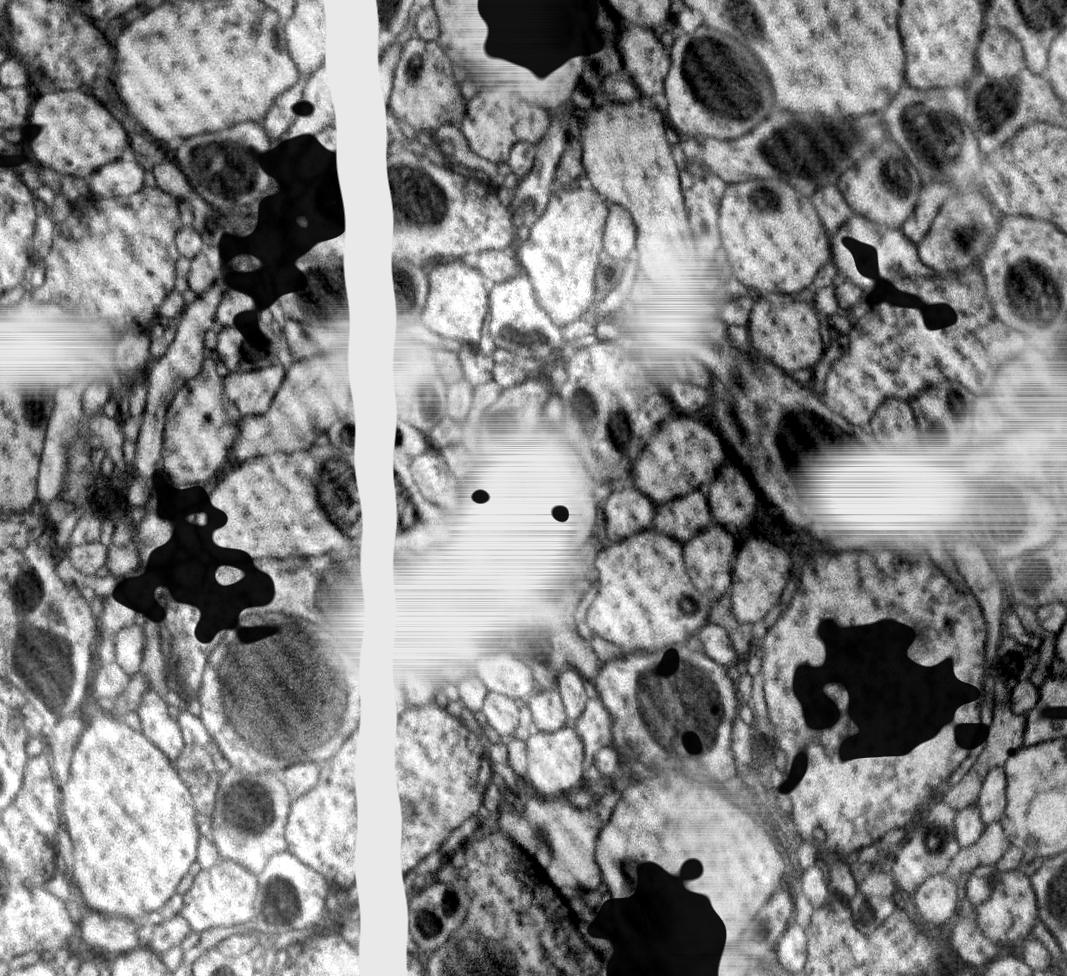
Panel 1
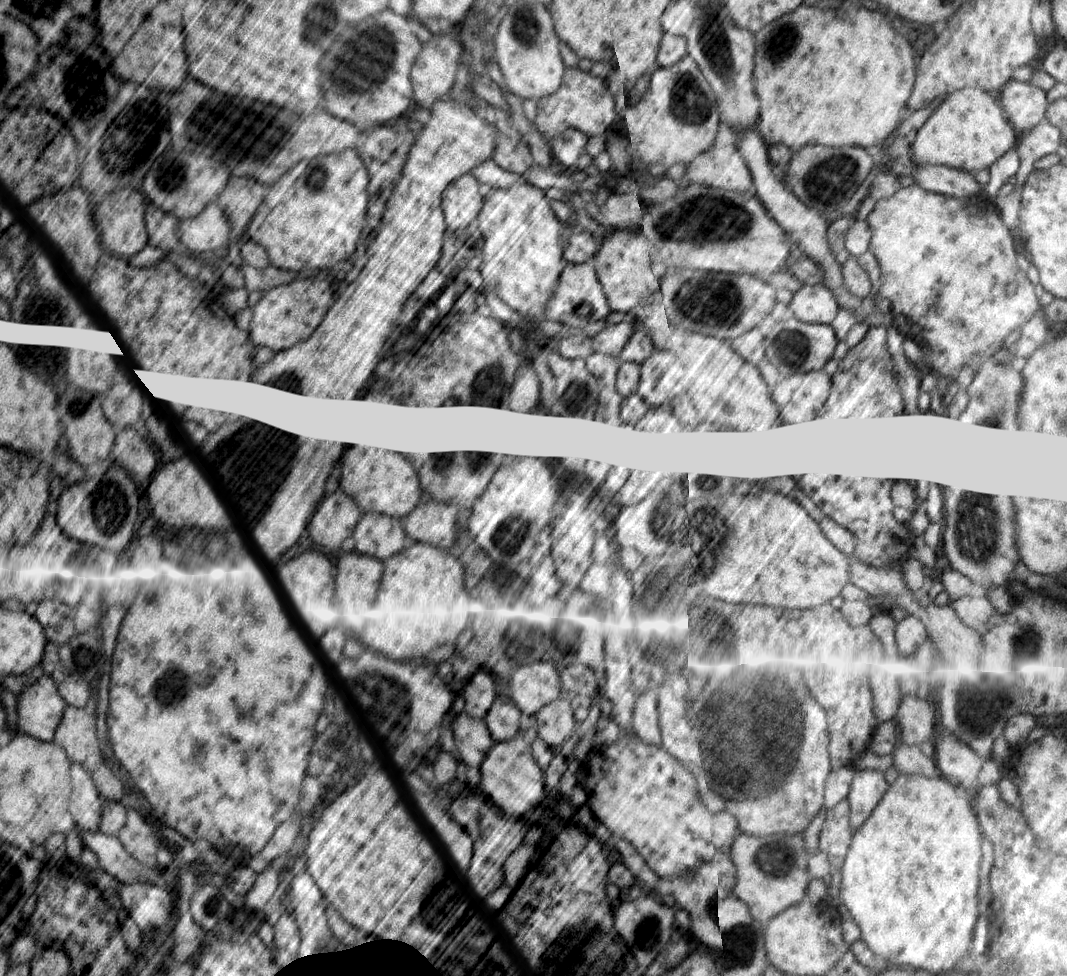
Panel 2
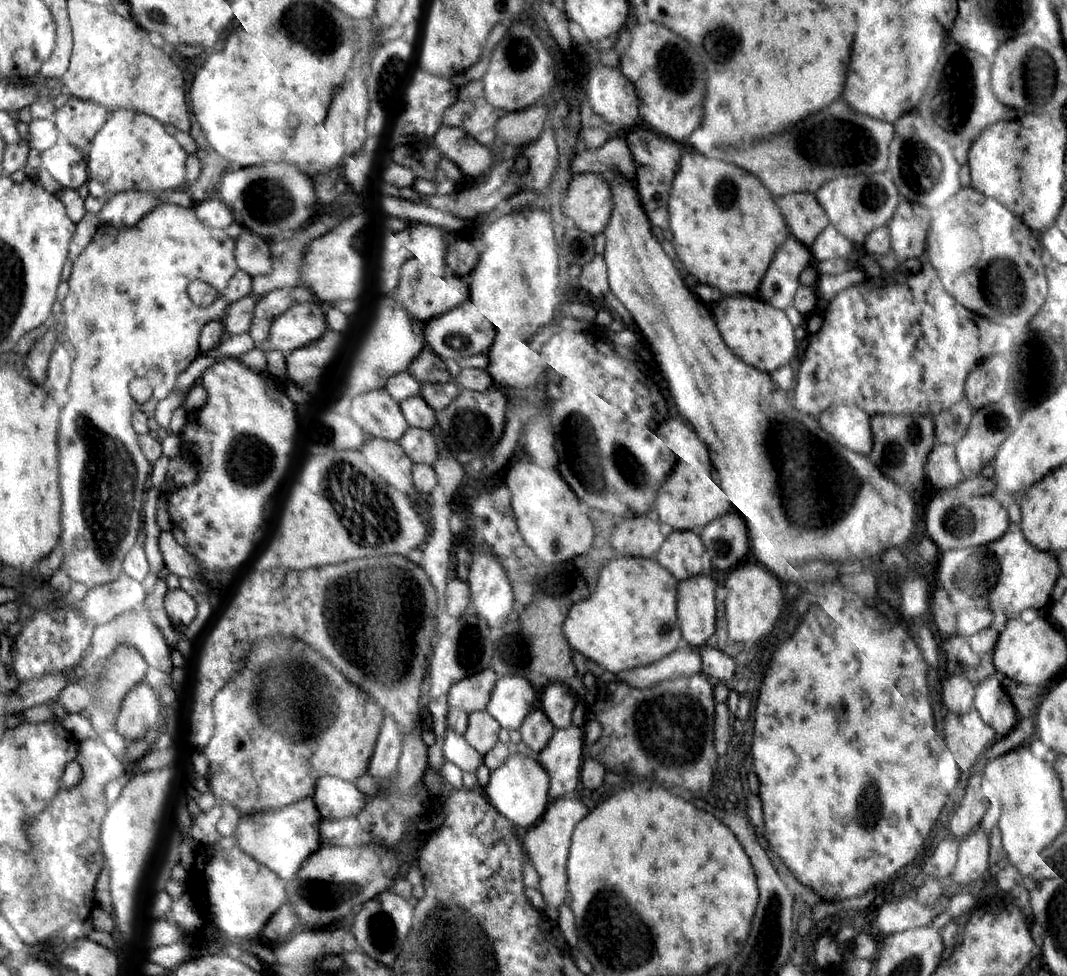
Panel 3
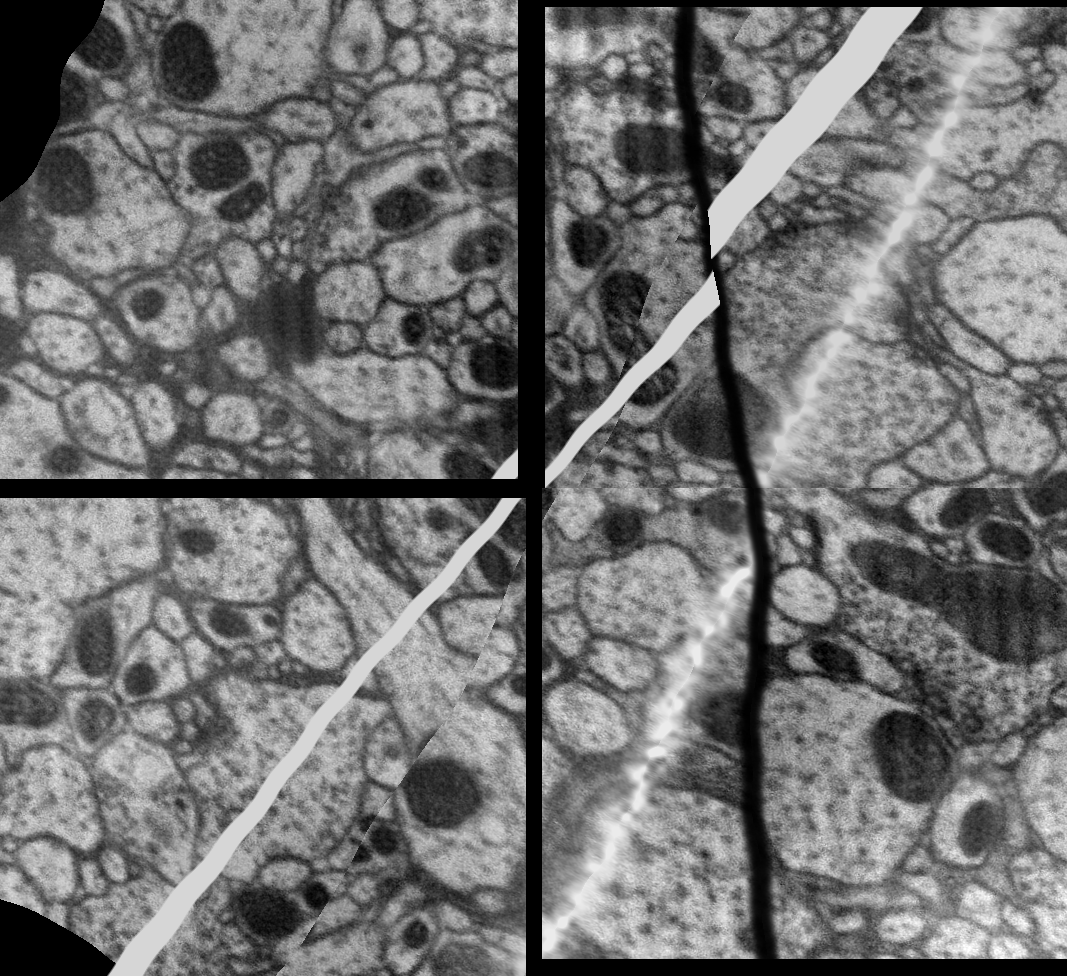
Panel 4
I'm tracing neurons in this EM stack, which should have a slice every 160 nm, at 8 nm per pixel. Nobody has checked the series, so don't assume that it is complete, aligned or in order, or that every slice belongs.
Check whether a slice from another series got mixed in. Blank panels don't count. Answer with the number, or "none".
none

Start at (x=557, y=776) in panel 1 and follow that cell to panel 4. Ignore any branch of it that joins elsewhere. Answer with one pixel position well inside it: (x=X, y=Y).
(x=802, y=596)

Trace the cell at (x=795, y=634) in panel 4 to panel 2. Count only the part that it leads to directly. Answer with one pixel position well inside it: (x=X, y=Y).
(x=471, y=737)

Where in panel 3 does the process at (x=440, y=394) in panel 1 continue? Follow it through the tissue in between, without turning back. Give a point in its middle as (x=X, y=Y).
(x=380, y=416)

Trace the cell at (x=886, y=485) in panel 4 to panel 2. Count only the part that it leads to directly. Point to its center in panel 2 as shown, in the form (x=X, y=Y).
(x=718, y=832)

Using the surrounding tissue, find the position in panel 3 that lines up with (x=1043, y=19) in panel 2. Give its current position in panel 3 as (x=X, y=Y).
(x=60, y=35)

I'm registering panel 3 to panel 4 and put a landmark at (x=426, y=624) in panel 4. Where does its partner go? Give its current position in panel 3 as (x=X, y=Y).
(x=702, y=418)

